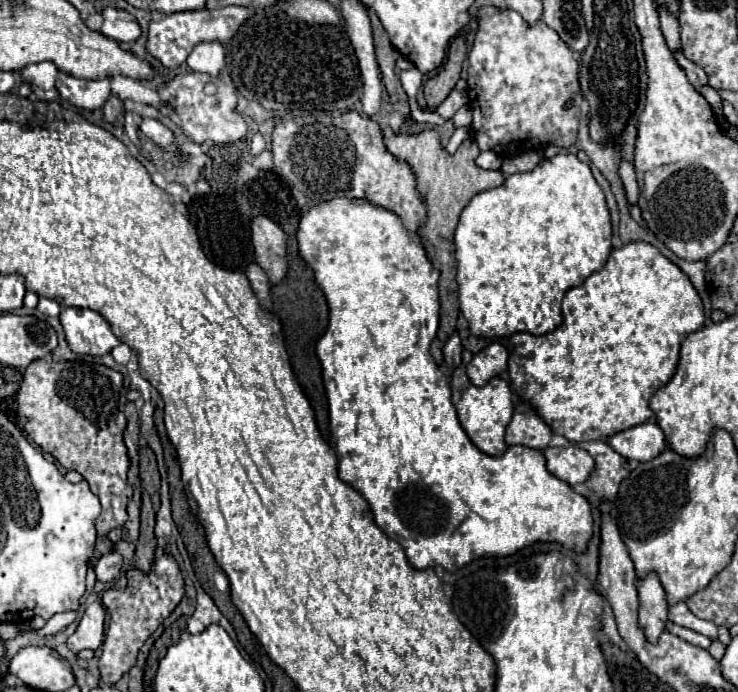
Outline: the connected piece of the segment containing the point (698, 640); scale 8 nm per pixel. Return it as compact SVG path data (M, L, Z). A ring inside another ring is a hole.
M668 622L668 630L670 630L672 634L676 634L678 638L682 638L682 640L694 644L694 646L700 646L700 648L704 648L704 650L708 650L710 644L712 644L712 640L710 640L708 636L702 636L702 634L694 632L694 630L688 630L688 628L676 626L676 624L672 624L672 622Z

